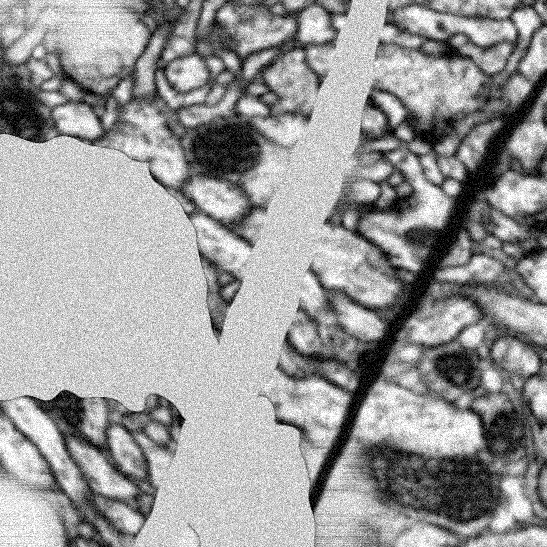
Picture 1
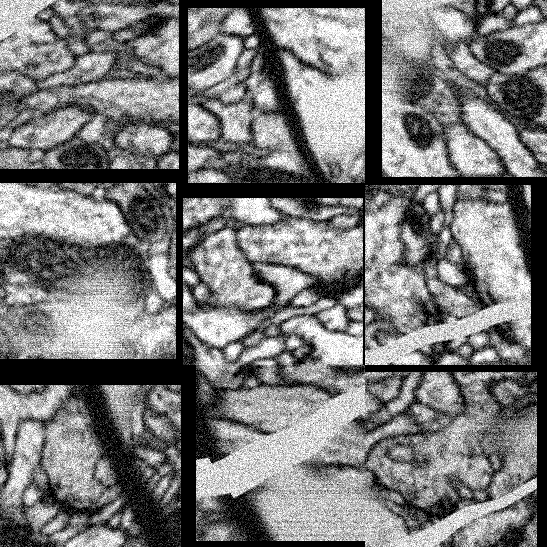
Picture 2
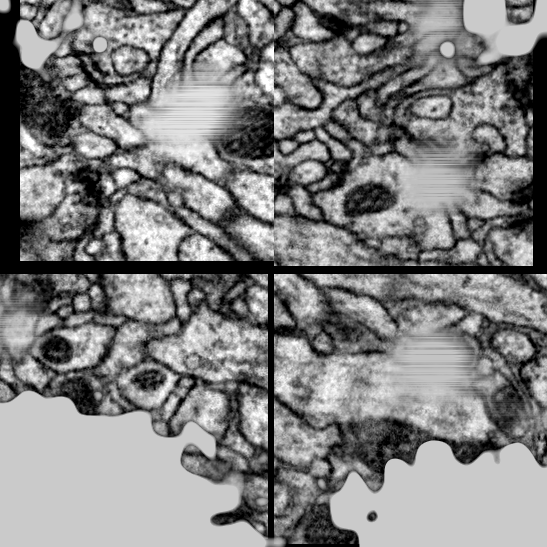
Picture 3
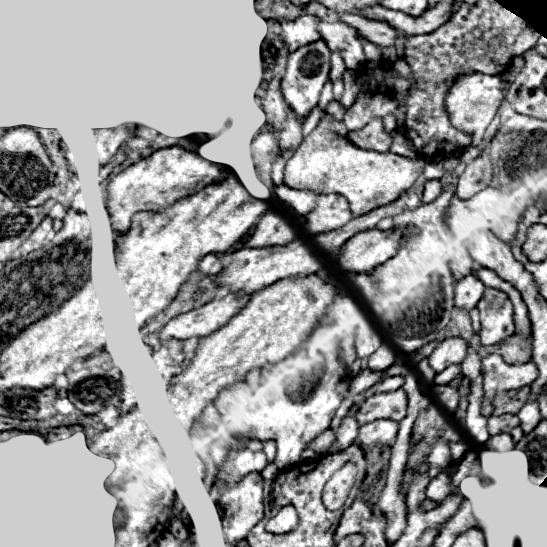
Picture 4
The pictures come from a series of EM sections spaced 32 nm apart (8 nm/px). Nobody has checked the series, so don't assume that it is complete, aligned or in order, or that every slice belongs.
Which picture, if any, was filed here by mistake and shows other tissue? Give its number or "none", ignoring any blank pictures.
none

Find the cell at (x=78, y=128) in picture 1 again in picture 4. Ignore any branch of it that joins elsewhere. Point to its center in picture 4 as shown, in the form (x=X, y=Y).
(x=460, y=215)

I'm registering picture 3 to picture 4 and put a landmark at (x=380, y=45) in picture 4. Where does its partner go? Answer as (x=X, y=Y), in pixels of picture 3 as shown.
(x=5, y=301)

